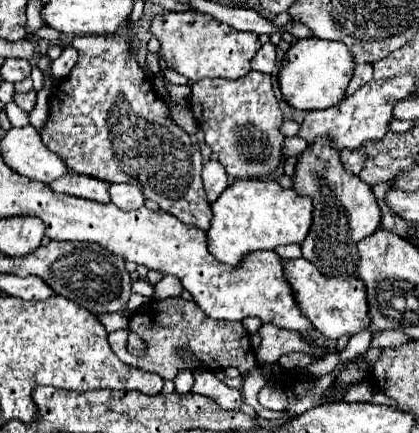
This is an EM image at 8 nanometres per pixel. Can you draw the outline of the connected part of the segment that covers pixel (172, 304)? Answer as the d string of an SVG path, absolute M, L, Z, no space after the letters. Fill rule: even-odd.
M181 297L153 299L151 303L141 305L129 317L127 329L119 329L119 331L109 333L109 345L111 345L113 353L121 361L125 361L127 365L141 367L145 371L157 373L163 379L175 379L179 371L189 369L187 359L183 359L179 355L179 351L183 347L187 347L193 353L195 361L209 371L223 371L223 369L229 369L229 367L237 367L241 371L241 375L245 375L245 373L251 373L259 365L257 359L255 359L255 353L253 353L253 347L251 347L249 333L245 333L243 327L235 327L233 323L223 323L223 321L211 319L211 317L203 315L203 309L195 301L185 301ZM129 331L137 333L143 341L149 343L149 357L137 359L127 351ZM245 347L247 347L247 351L245 351Z

